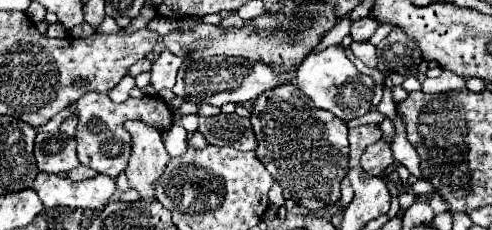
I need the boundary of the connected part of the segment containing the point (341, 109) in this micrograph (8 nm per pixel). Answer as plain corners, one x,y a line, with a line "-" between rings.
330,46
330,48
322,50
320,54
308,54
298,68
296,86
306,96
312,98
314,106
336,114
344,122
364,116
372,108
372,96
374,96
372,78
358,72
356,66
344,56
340,46

